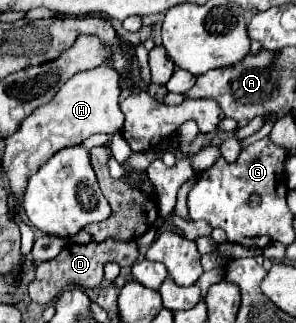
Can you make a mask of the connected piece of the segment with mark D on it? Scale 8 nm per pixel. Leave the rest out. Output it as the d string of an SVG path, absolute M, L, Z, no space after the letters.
M107 238L101 244L89 242L89 244L69 244L65 246L57 258L39 262L35 268L35 278L29 284L29 298L37 304L49 304L53 302L65 288L77 286L83 290L99 288L103 282L103 266L107 262L117 262L119 266L133 266L139 258L139 246L135 240L121 242L117 238Z

